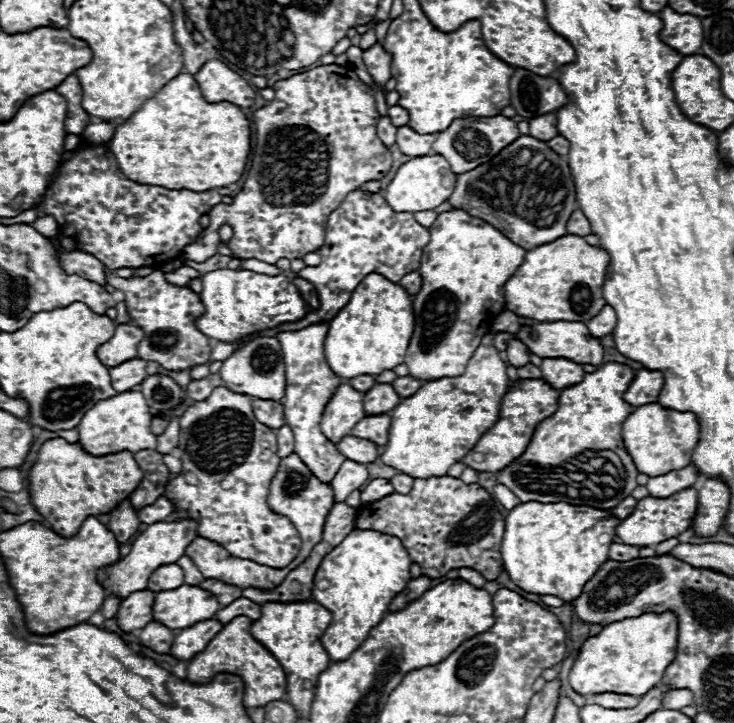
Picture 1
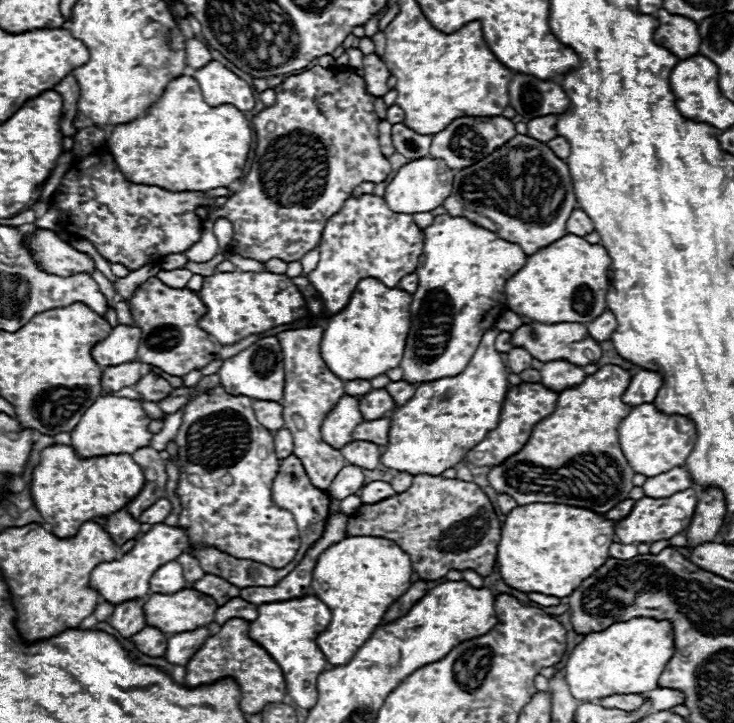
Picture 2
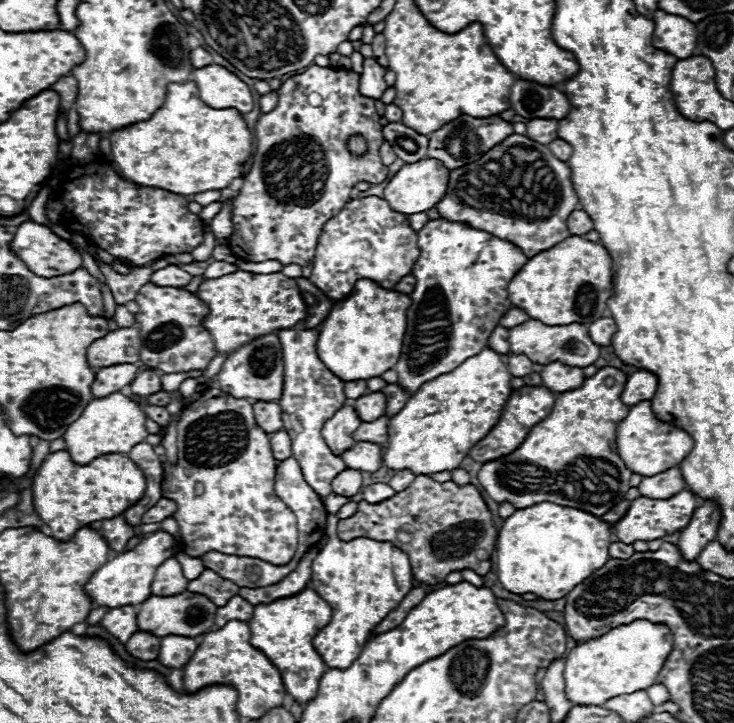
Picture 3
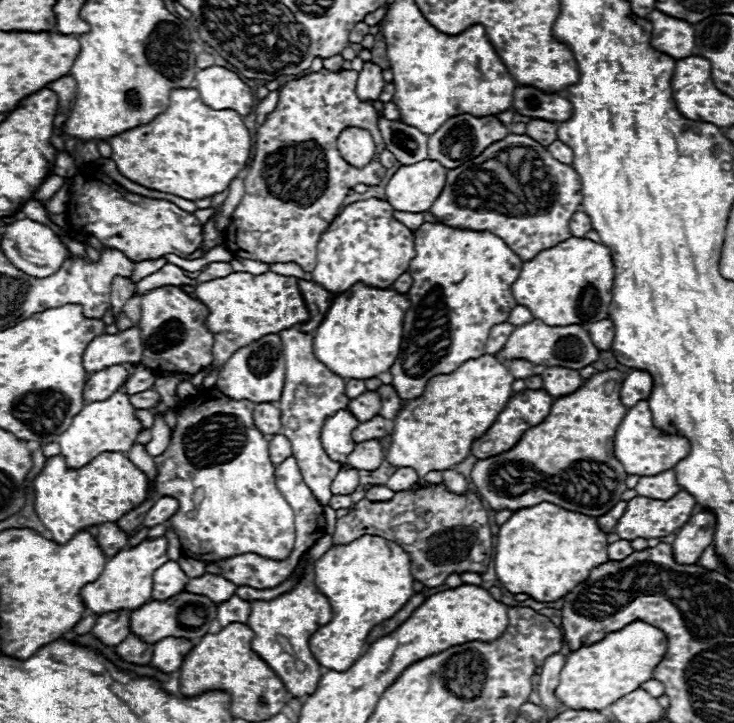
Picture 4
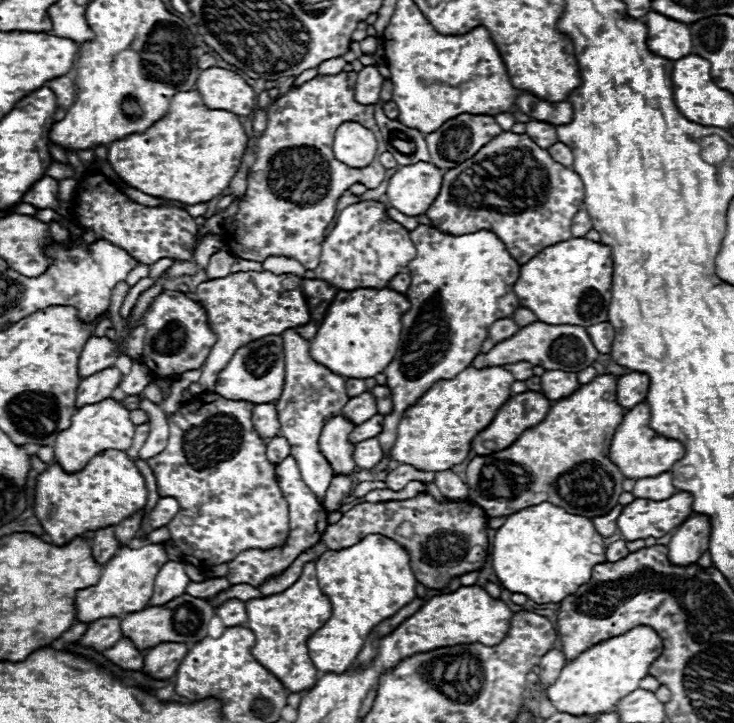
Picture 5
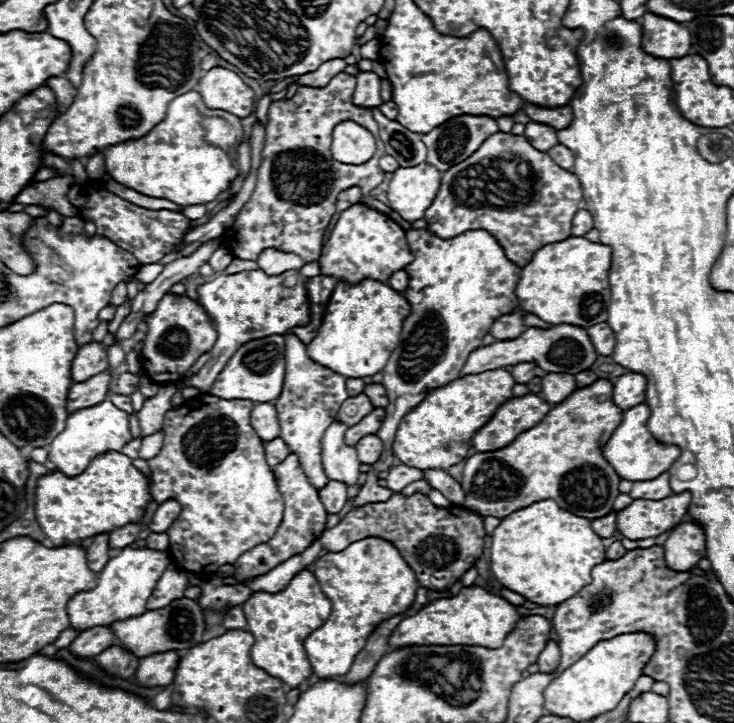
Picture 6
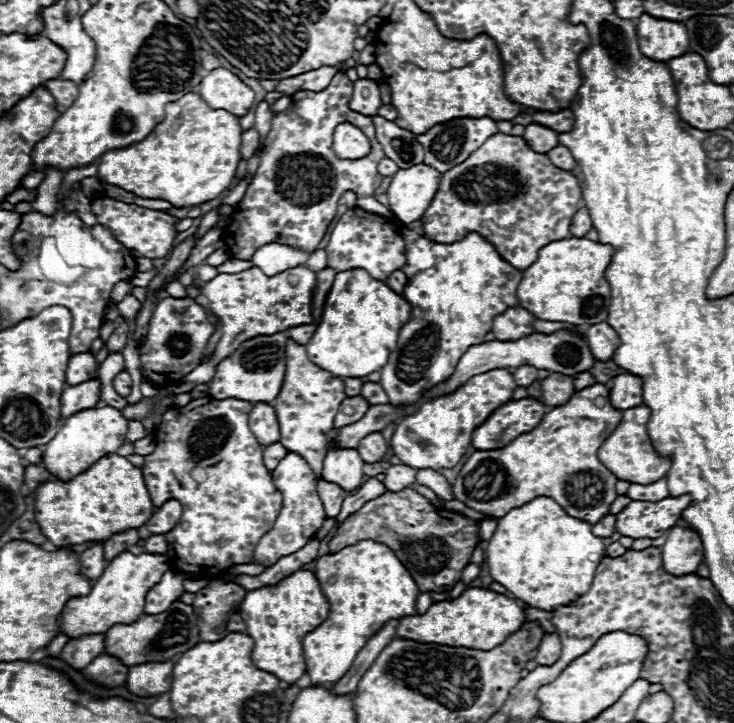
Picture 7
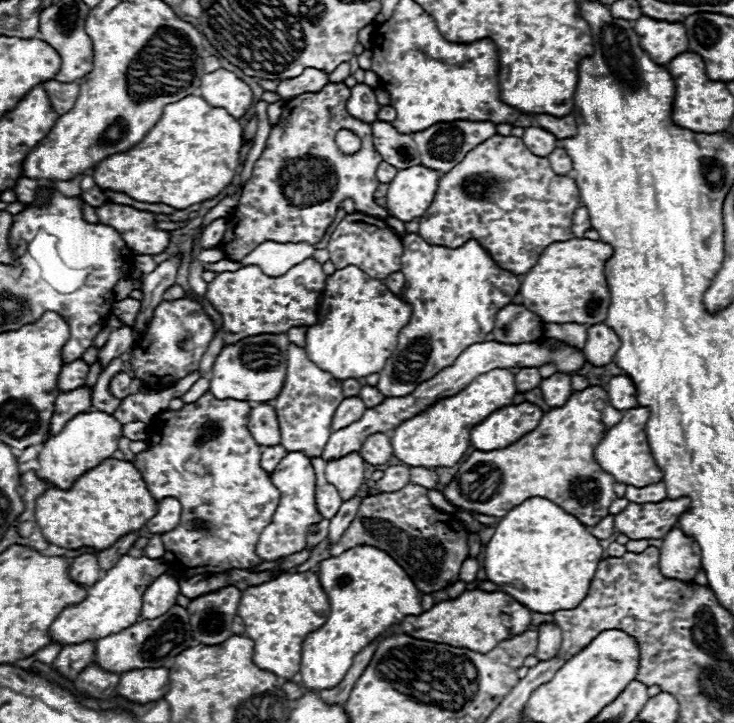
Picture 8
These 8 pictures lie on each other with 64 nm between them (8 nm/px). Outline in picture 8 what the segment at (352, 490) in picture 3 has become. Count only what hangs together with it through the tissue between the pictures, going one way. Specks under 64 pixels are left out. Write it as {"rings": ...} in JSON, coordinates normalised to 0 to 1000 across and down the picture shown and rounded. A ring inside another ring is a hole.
{"rings":[[[428,636],[428,647],[431,647],[431,697],[436,711],[450,719],[460,708],[466,689],[460,678],[441,661],[441,636]]]}

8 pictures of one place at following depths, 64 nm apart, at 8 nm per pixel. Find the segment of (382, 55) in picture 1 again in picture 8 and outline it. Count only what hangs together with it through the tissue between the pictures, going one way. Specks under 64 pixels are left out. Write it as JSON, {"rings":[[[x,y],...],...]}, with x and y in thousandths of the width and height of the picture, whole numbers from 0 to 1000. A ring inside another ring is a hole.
{"rings":[[[496,113],[480,119],[480,130],[477,130],[474,141],[471,141],[471,149],[488,166],[510,169],[512,166],[512,158],[518,152],[518,144],[512,138],[510,122],[501,119],[501,116],[496,116]]]}

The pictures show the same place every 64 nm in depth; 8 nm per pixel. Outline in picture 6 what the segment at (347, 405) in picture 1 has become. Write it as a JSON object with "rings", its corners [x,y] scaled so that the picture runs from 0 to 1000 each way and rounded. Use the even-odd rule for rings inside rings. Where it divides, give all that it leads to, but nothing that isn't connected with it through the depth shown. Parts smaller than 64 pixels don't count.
{"rings":[[[455,581],[441,603],[439,603],[439,639],[444,658],[450,664],[469,667],[474,672],[488,667],[490,656],[490,639],[485,631],[485,620],[469,614],[469,598],[474,595],[471,586],[463,586]]]}

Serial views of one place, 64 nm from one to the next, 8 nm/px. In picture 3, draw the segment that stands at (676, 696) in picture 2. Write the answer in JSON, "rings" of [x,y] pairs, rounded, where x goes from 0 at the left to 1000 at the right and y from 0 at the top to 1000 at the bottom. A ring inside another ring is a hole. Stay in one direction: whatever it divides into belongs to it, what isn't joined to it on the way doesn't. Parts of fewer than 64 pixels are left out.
{"rings":[[[891,946],[880,957],[883,957],[883,963],[886,963],[886,968],[888,968],[891,976],[899,976],[899,974],[905,974],[905,971],[913,968],[913,957],[902,946]]]}

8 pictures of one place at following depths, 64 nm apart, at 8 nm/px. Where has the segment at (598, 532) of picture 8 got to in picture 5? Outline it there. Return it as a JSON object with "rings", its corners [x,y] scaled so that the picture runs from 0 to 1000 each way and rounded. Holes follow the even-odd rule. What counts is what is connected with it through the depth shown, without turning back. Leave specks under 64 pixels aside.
{"rings":[[[839,697],[839,703],[834,703],[834,708],[828,708],[826,714],[812,714],[807,722],[812,725],[812,733],[826,744],[834,741],[839,736],[839,716],[845,714],[845,703],[850,703],[847,697]]]}

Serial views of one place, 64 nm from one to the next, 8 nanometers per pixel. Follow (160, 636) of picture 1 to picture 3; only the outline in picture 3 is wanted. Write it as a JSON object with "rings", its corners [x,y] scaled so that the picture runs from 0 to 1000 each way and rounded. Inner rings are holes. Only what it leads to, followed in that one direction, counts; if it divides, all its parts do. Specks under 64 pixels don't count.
{"rings":[[[185,874],[172,888],[172,899],[191,913],[213,913],[218,902],[218,882],[202,874]]]}

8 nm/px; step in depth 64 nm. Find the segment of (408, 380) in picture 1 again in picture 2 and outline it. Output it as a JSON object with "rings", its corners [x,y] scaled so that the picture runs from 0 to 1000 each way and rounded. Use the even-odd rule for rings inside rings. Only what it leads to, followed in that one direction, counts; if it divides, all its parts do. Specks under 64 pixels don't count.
{"rings":[[[542,526],[542,528],[531,528],[526,534],[526,539],[531,542],[531,548],[537,550],[540,564],[542,564],[545,559],[553,559],[561,550],[561,542],[567,542],[567,531],[559,531],[553,526]]]}

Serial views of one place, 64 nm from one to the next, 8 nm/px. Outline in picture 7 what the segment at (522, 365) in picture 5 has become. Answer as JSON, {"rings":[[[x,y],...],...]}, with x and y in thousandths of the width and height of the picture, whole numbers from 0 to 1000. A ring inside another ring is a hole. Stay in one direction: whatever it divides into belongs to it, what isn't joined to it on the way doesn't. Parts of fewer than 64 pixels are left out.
{"rings":[[[714,503],[714,506],[706,506],[706,509],[700,512],[700,528],[703,528],[706,534],[719,534],[719,531],[725,531],[728,526],[730,526],[730,509],[728,509],[728,506]]]}

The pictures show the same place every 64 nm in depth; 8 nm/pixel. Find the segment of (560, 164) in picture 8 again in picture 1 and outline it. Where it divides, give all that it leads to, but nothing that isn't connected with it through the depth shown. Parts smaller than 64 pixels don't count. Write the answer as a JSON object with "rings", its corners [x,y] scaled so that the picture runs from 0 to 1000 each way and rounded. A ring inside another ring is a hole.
{"rings":[[[755,188],[755,191],[752,191],[752,194],[747,194],[744,199],[747,199],[747,202],[749,202],[749,205],[757,210],[757,213],[763,213],[763,216],[768,216],[768,219],[774,216],[777,196],[774,196],[771,191],[766,191],[766,188]]]}

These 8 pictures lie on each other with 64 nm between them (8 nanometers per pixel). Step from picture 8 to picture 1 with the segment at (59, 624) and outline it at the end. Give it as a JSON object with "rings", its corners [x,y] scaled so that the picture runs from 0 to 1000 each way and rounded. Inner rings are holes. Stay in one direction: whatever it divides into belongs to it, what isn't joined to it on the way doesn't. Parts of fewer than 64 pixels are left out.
{"rings":[[[221,719],[221,722],[204,725],[180,750],[180,761],[177,761],[174,769],[169,769],[163,777],[153,780],[144,791],[136,791],[139,811],[147,819],[155,819],[155,822],[161,822],[166,827],[177,824],[180,819],[199,816],[204,794],[218,780],[237,780],[237,777],[243,777],[243,772],[251,769],[251,761],[256,758],[256,752],[262,752],[262,747],[270,741],[267,730],[270,730],[270,719],[240,719],[240,722],[223,722]]]}

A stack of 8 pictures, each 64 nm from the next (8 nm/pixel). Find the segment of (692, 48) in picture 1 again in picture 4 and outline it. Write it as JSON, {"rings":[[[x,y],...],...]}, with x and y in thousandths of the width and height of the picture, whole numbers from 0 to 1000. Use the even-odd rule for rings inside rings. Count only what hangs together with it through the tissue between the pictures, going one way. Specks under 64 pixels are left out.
{"rings":[[[886,17],[880,22],[888,30],[886,64],[918,83],[937,80],[946,66],[946,36],[935,28],[921,28],[918,22],[905,22],[905,17]]]}

